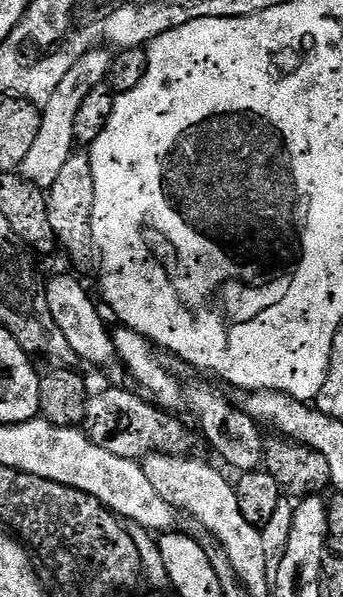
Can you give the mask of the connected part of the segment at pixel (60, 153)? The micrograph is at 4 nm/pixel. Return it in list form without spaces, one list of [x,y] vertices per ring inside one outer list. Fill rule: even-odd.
[[[98,47],[88,52],[66,75],[63,75],[63,80],[56,87],[54,95],[51,95],[43,106],[38,138],[35,139],[34,146],[27,151],[19,170],[21,175],[38,189],[47,191],[53,186],[63,171],[67,159],[73,155],[76,146],[74,139],[76,112],[79,111],[80,104],[87,99],[88,92],[106,82],[111,61],[112,52],[106,48]]]

